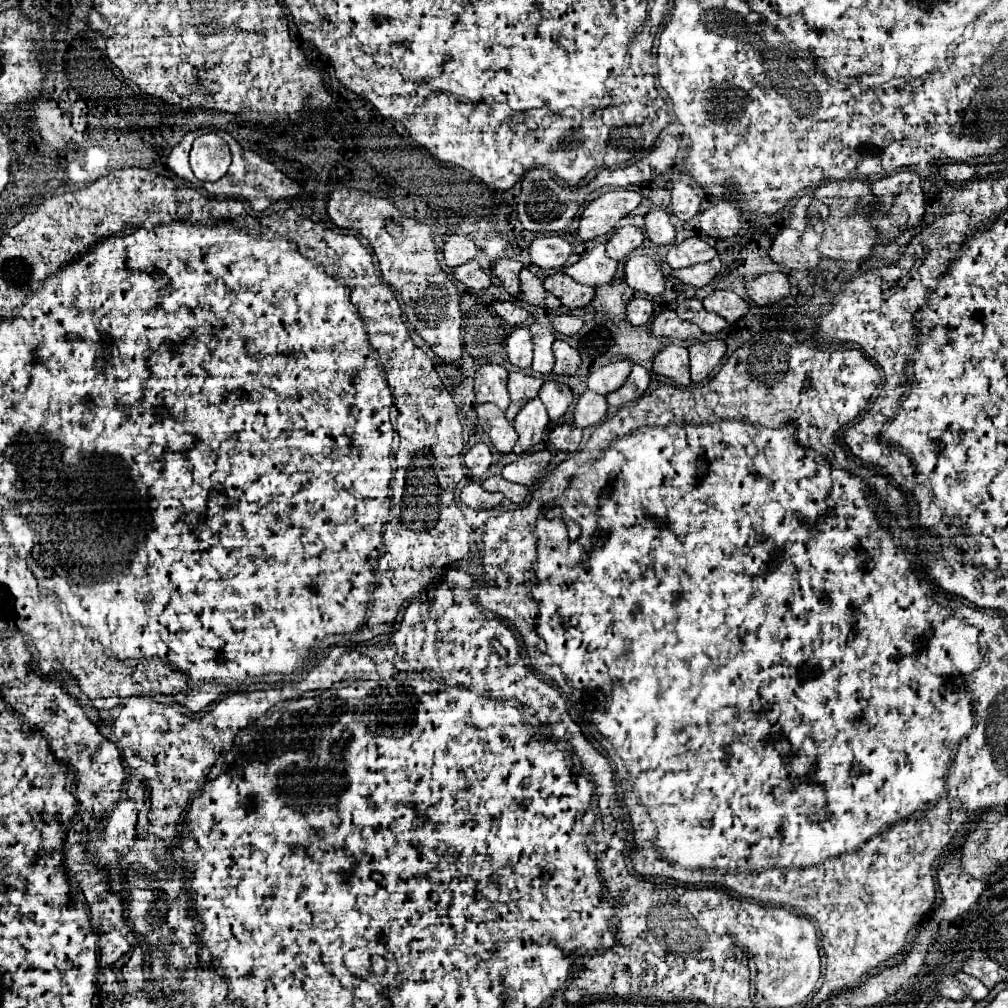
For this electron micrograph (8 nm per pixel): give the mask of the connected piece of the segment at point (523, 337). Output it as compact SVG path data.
M518 327L516 331L510 333L510 337L506 339L506 353L508 353L508 361L522 369L528 371L532 365L532 339L528 333L528 327Z

